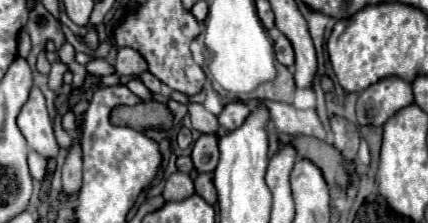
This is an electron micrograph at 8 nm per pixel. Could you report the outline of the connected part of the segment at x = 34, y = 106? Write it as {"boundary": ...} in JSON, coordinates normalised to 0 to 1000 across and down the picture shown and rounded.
{"boundary":[[[91,390],[72,399],[68,444],[49,480],[49,507],[40,525],[40,561],[77,677],[100,695],[105,713],[133,695],[138,659],[133,659],[124,561],[105,480],[105,435],[91,408]]]}

